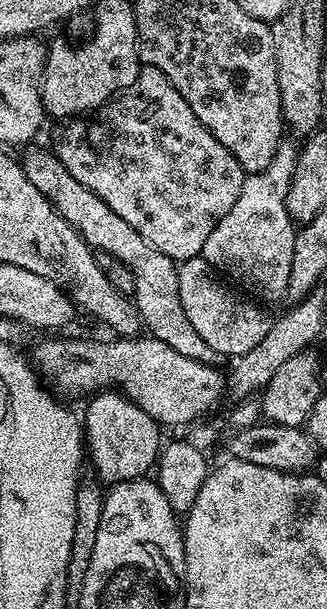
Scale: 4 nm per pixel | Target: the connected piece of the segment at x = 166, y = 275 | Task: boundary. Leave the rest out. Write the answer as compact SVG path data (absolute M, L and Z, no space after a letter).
M31 149L21 157L21 164L29 183L33 183L33 187L37 187L37 191L41 191L45 199L49 199L49 203L65 219L65 223L73 226L92 250L113 255L133 271L133 300L142 328L161 343L169 343L169 347L185 355L185 359L193 359L202 365L222 366L224 354L201 339L185 315L181 288L178 287L177 262L165 255L165 251L157 251L157 247L153 247L153 243L145 239L142 228L134 220L113 211L109 203L105 203L105 199L101 199L89 187L77 183L77 179L69 175L65 163L61 163L59 156L52 150L50 153L47 149Z

